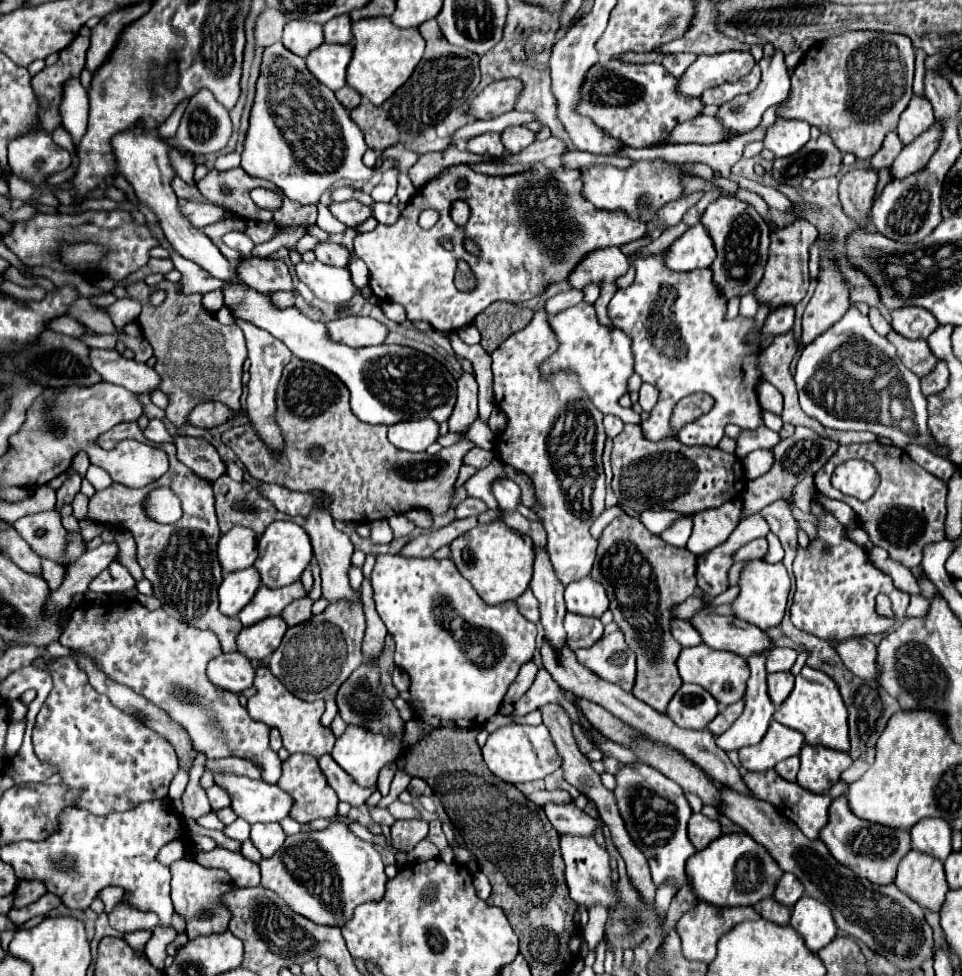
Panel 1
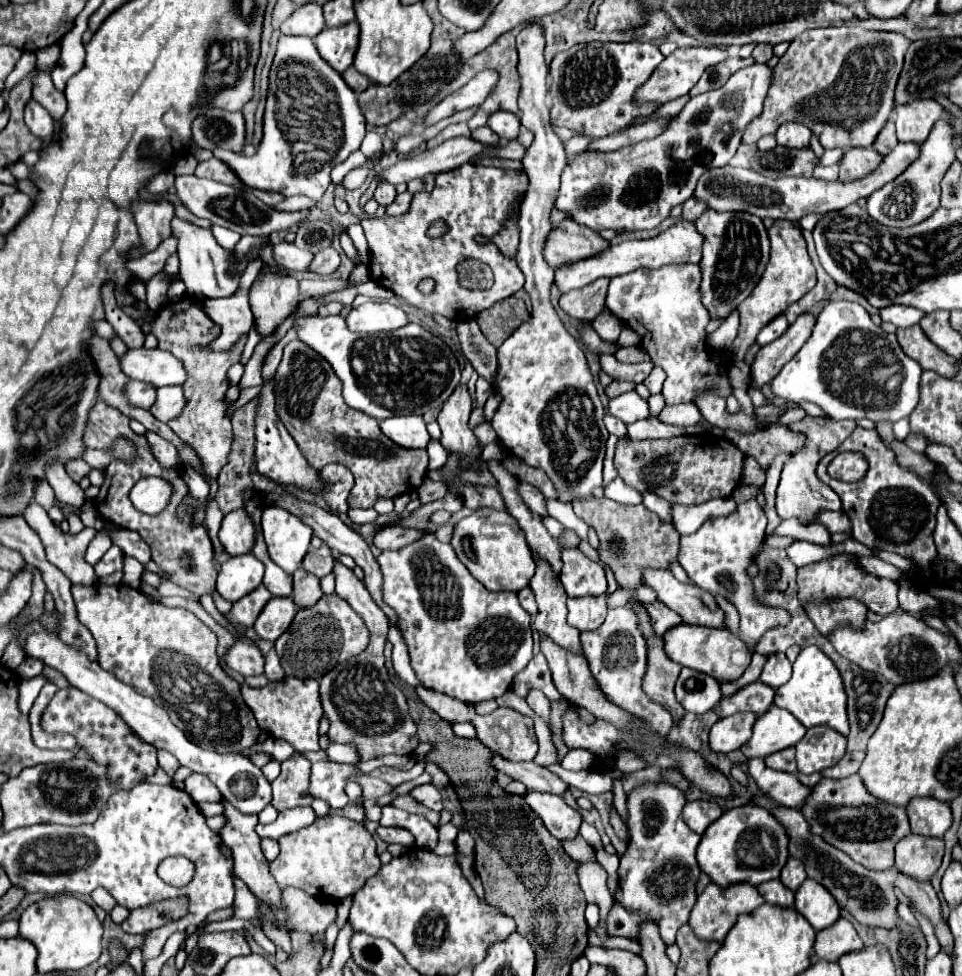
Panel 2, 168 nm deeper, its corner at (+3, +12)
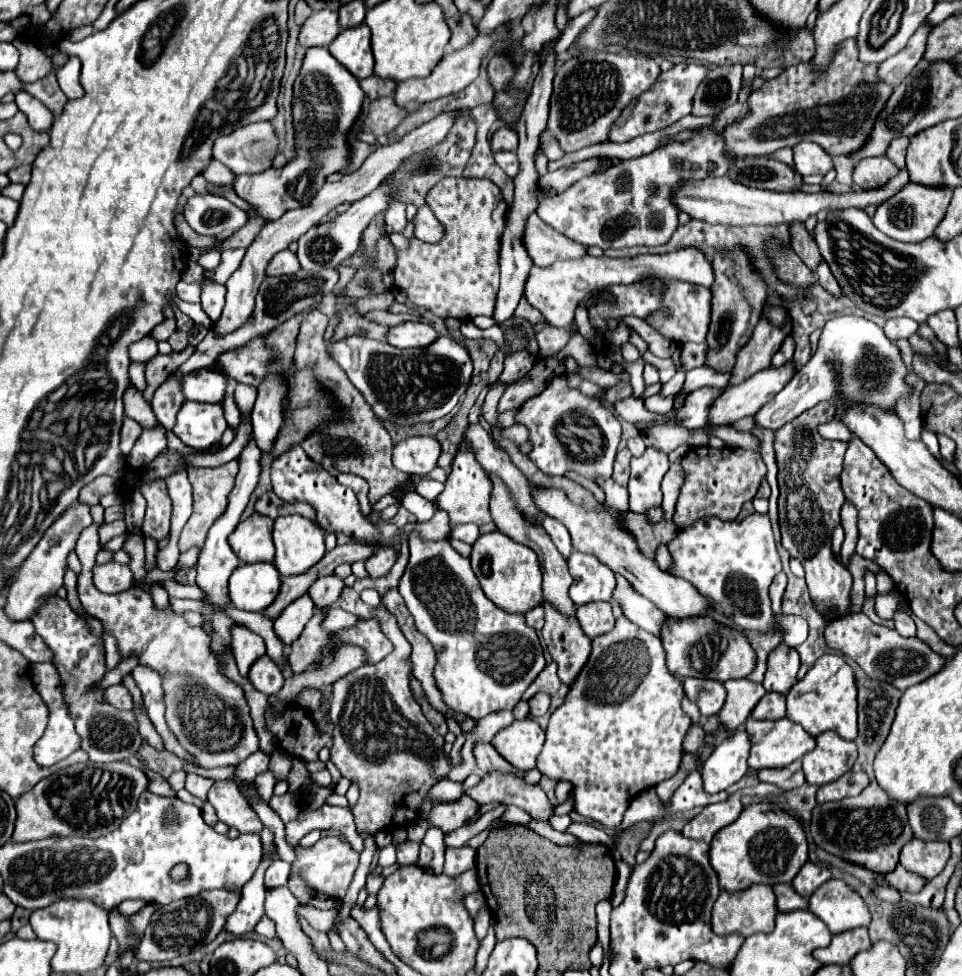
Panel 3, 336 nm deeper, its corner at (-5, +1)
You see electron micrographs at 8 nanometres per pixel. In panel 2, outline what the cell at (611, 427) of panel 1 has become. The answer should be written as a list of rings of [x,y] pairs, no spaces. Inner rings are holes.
[[[606,415],[604,417],[604,423],[606,423],[606,429],[612,433],[612,435],[616,435],[616,437],[626,437],[626,425],[624,423],[620,423],[620,419],[616,419],[616,417],[612,417],[612,415]]]

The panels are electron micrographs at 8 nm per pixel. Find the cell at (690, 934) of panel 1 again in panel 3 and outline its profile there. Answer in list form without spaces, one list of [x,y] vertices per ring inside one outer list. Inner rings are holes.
[[[754,884],[748,890],[742,892],[722,892],[712,908],[712,932],[714,934],[740,934],[750,936],[756,932],[772,932],[774,930],[774,918],[776,918],[776,898],[772,892],[772,886],[766,884]]]

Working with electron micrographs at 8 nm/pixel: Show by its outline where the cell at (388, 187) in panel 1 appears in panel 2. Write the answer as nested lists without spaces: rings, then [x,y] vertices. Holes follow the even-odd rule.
[[[380,183],[376,187],[376,193],[374,193],[374,199],[378,201],[378,205],[384,205],[388,207],[396,197],[396,189],[390,185],[390,183]]]

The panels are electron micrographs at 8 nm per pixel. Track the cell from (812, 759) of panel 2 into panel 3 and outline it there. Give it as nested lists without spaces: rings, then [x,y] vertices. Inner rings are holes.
[[[836,732],[816,736],[816,748],[802,758],[806,782],[822,786],[838,780],[854,766],[856,756],[856,744],[840,738]]]

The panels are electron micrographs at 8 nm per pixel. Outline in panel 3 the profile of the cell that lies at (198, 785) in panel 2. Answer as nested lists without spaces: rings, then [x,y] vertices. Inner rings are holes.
[[[188,774],[188,778],[186,778],[186,790],[190,794],[198,796],[202,802],[206,802],[208,800],[206,794],[212,788],[212,782],[214,780],[210,780],[210,778],[204,778],[204,776],[198,776],[198,774]]]

